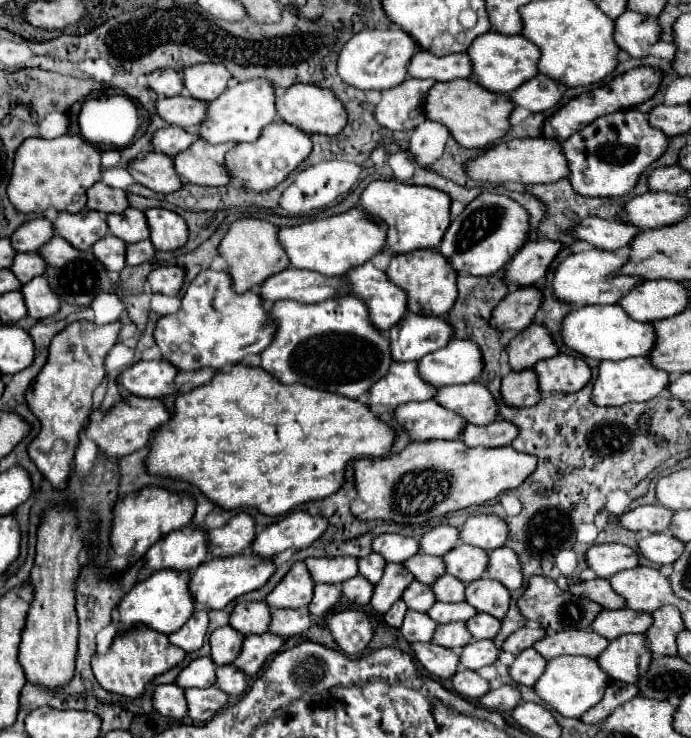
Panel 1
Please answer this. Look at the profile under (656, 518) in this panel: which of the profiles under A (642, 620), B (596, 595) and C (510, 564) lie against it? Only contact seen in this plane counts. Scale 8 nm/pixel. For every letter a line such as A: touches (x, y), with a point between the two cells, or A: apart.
A: apart
B: apart
C: apart

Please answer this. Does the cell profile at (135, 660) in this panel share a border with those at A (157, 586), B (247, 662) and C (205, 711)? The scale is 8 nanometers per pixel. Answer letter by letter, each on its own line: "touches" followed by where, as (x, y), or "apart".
A: touches (145, 626)
B: apart
C: apart

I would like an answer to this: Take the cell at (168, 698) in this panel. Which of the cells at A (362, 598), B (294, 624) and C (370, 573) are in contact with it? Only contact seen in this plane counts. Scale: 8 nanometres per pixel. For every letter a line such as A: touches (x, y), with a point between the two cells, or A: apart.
A: apart
B: apart
C: apart

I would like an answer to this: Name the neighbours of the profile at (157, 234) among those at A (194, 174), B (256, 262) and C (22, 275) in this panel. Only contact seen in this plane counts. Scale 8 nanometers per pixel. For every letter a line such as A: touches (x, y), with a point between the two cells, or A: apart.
A: apart
B: apart
C: apart

